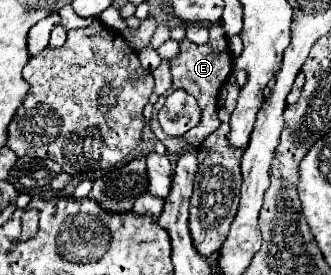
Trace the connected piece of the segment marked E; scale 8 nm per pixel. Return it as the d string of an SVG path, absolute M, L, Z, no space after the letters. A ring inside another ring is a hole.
M218 23L218 25L212 25L208 27L210 29L210 39L208 43L204 45L196 45L188 39L182 39L180 41L180 55L176 59L170 61L170 69L172 69L172 87L167 92L161 95L157 102L153 105L152 120L150 121L150 128L152 133L166 145L166 149L172 153L172 155L178 155L182 153L184 149L188 147L198 147L214 129L216 125L220 125L218 121L218 91L220 87L226 83L226 77L230 75L232 71L232 57L228 53L228 47L226 47L226 31L224 27ZM174 89L186 89L194 99L198 99L198 105L202 109L202 119L200 119L200 125L192 127L188 133L180 135L180 137L170 137L162 131L157 116L158 111L164 105L166 97L174 91Z

